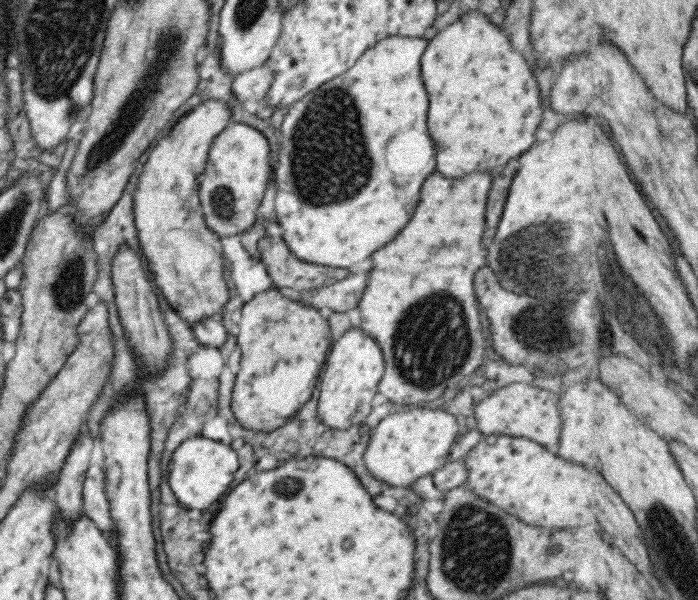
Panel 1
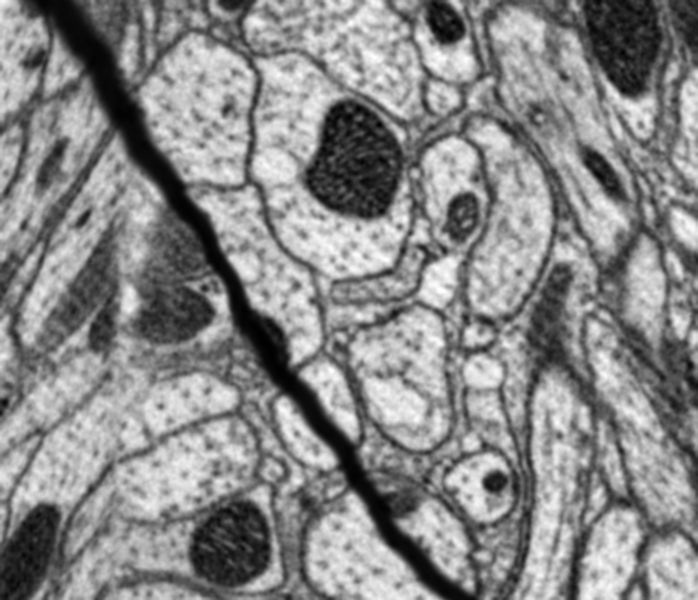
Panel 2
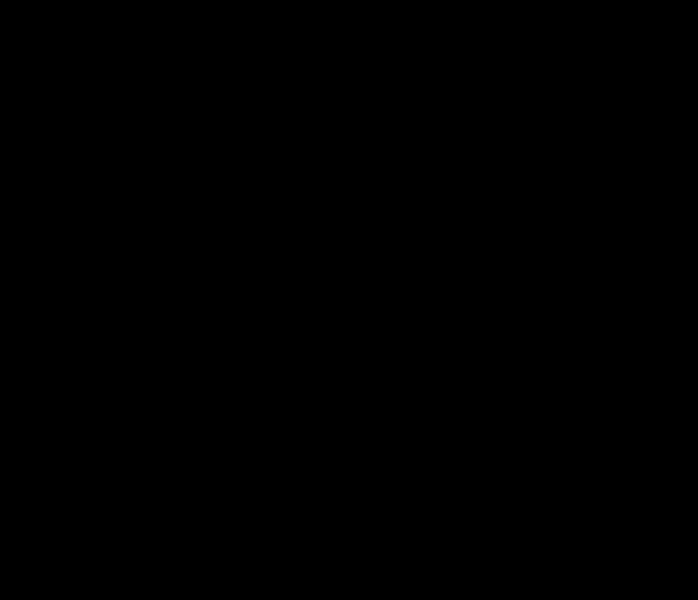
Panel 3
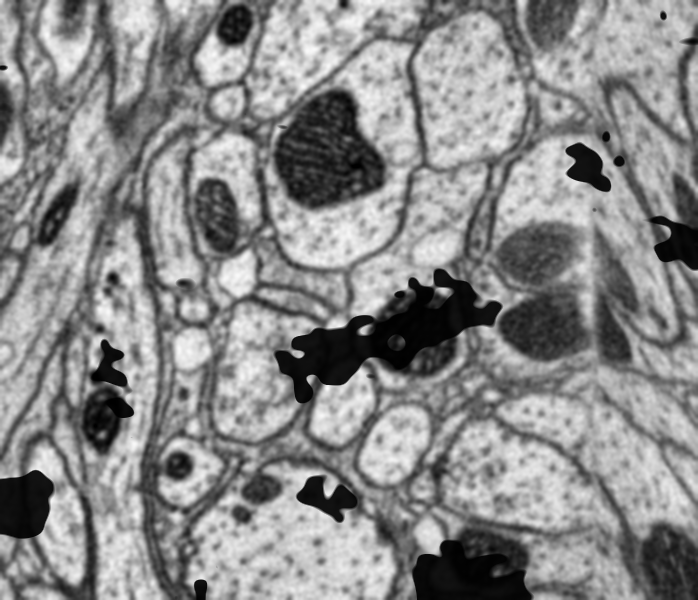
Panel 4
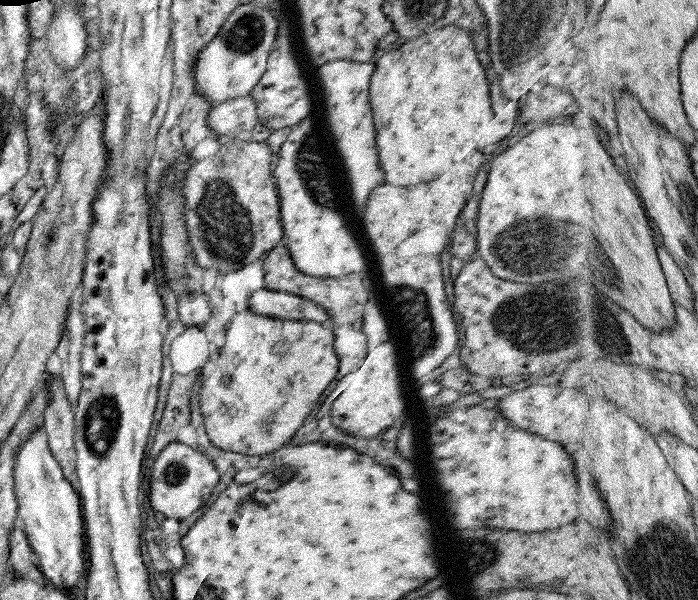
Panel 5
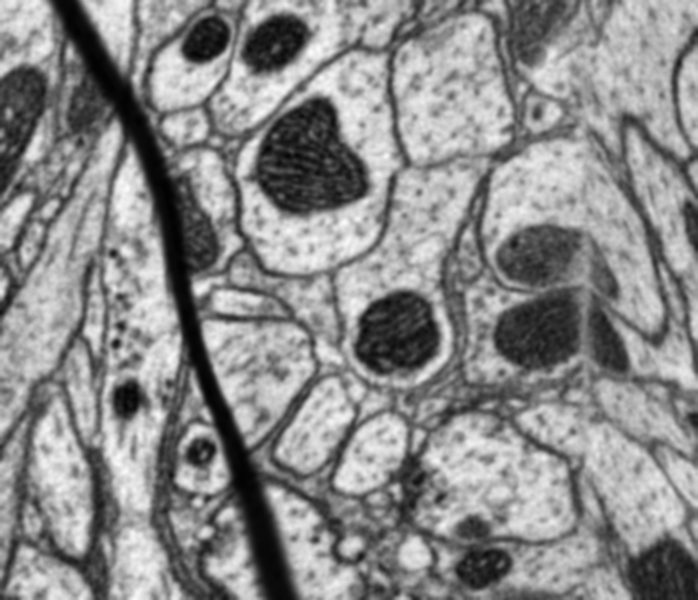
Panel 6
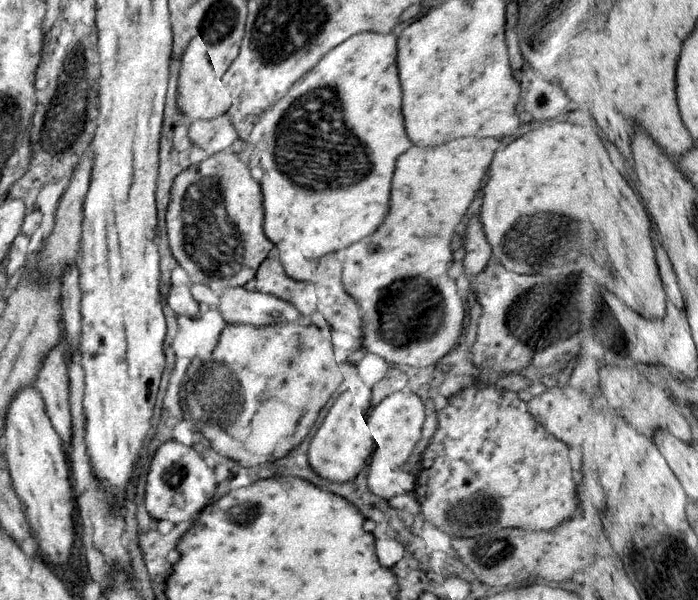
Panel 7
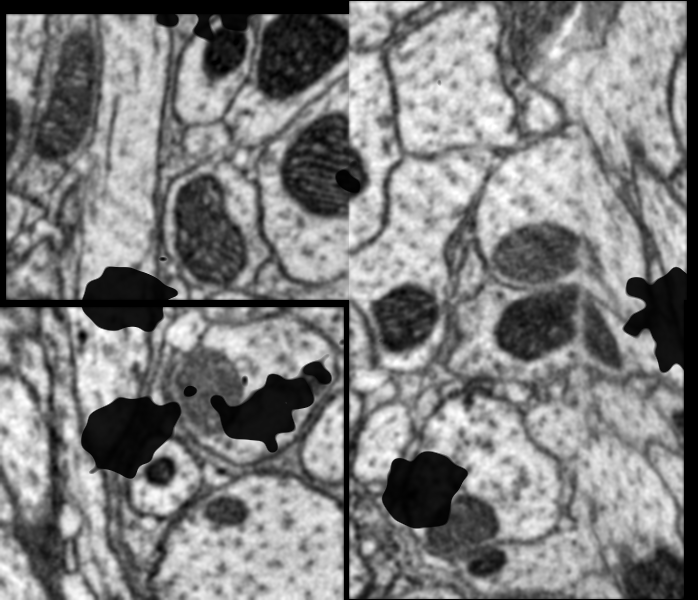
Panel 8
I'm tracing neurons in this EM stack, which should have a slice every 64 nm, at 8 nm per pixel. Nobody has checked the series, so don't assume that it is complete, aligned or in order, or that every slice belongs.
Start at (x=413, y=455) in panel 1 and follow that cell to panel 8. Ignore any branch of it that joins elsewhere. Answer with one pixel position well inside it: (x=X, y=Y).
(x=380, y=444)

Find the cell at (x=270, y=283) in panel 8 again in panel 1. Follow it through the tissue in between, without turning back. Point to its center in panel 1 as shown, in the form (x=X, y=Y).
(x=287, y=271)

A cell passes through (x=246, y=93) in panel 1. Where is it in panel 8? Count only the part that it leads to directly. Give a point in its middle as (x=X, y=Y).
(x=201, y=142)

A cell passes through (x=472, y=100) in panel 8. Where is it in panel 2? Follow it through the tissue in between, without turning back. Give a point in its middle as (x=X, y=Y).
(x=189, y=130)

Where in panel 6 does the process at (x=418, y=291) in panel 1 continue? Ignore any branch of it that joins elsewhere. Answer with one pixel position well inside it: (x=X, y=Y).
(x=395, y=332)

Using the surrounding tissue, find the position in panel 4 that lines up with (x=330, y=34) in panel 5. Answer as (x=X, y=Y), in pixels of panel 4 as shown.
(x=369, y=13)

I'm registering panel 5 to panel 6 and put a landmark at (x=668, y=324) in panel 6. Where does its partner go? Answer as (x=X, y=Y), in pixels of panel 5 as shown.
(x=672, y=313)

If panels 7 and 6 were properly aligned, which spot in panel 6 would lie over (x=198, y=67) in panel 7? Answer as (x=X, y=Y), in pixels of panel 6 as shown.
(x=165, y=65)

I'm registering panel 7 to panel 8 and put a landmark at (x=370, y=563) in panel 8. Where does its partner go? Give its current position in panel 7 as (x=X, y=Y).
(x=390, y=577)

